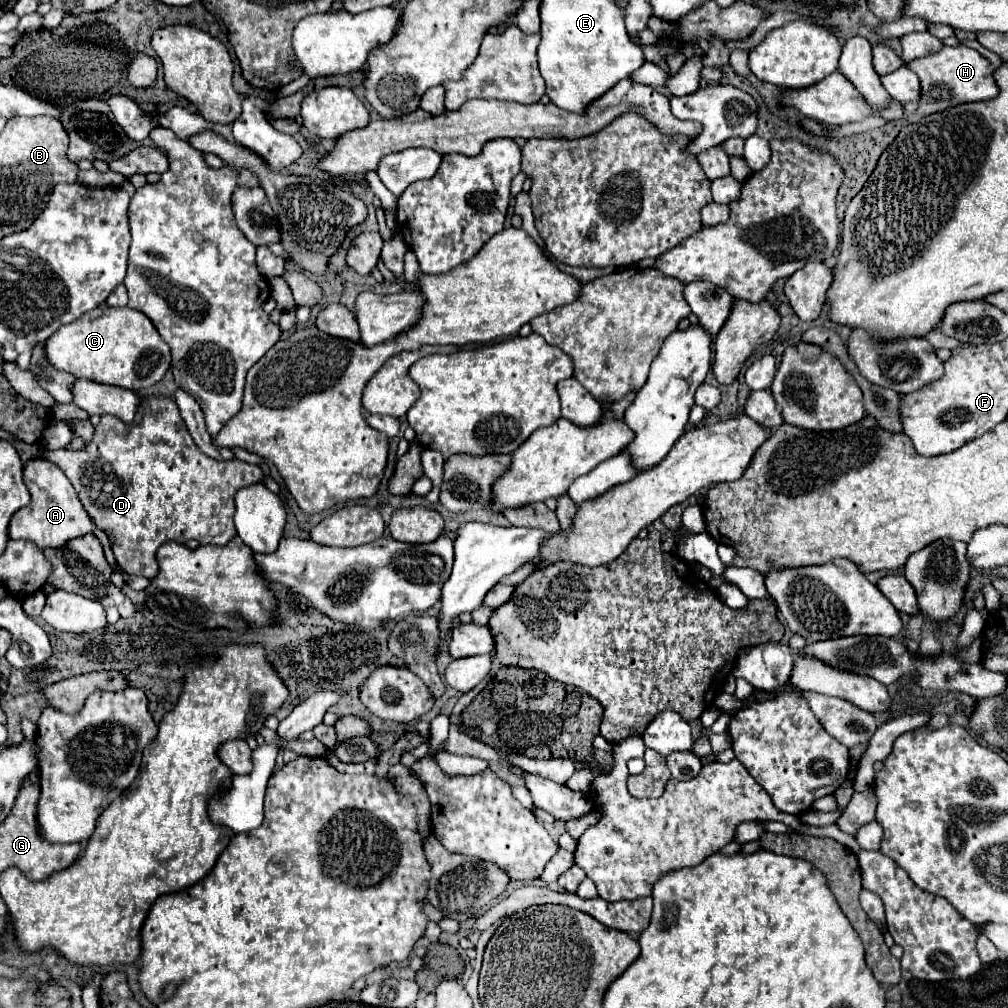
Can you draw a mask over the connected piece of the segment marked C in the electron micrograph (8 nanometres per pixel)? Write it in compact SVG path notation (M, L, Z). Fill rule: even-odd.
M94 308L92 312L86 312L74 324L62 324L48 340L46 340L46 356L58 370L68 370L70 374L84 376L102 384L112 384L120 388L128 388L134 392L140 392L144 388L154 386L162 376L168 372L172 356L170 348L164 340L160 340L160 334L152 320L136 310L126 308Z

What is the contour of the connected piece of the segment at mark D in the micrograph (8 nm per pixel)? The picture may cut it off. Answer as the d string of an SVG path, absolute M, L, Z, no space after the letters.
M144 396L138 404L136 416L130 424L116 416L102 414L94 428L94 438L86 442L82 450L44 450L44 460L56 464L72 482L84 510L92 524L108 534L112 540L112 552L118 566L126 574L138 574L144 578L156 576L156 550L168 542L198 540L200 544L228 544L236 536L234 528L234 500L236 490L248 484L264 480L264 472L256 464L246 464L238 458L214 460L198 450L194 444L178 406L166 396Z

